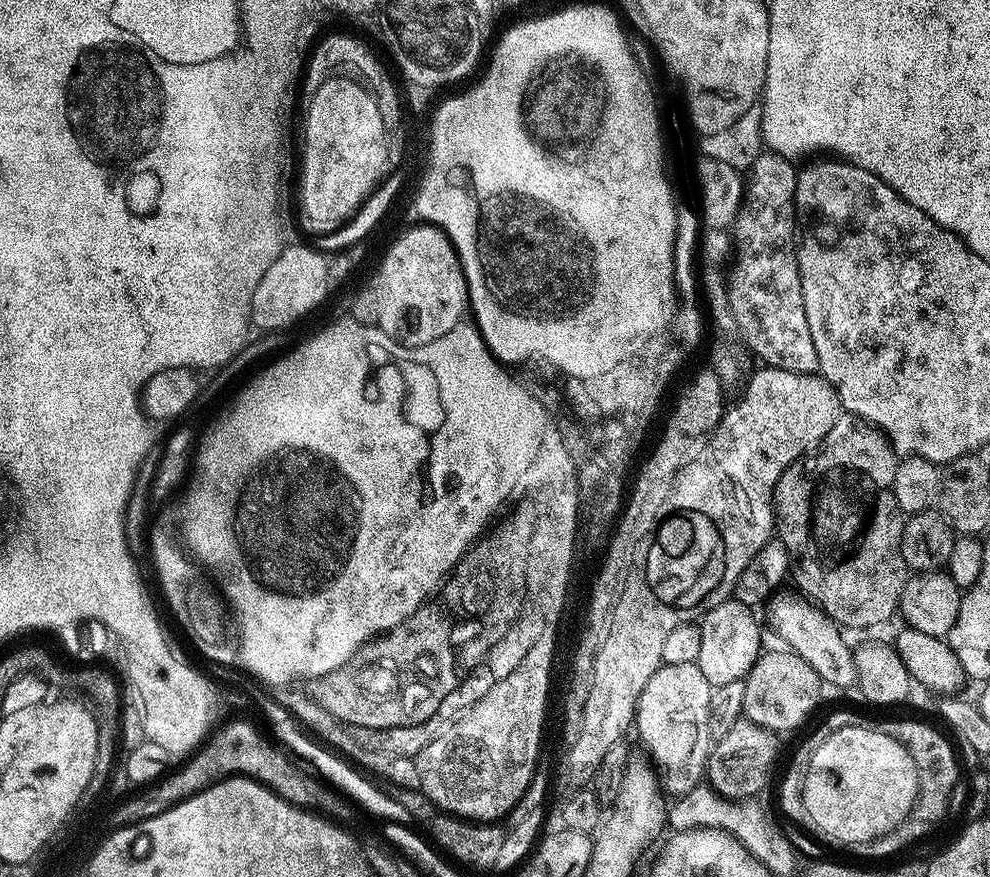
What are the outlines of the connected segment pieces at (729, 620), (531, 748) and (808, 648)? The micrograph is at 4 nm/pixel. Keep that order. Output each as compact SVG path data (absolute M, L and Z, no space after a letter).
M729 598L708 609L699 621L702 647L695 664L700 667L702 674L706 674L706 682L716 688L744 680L760 656L760 624L752 612L755 611L749 605Z
M540 640L532 648L532 656L520 664L516 676L508 676L500 688L492 688L464 720L459 720L451 730L444 728L444 736L436 744L426 746L414 757L418 770L419 795L437 804L441 813L458 816L473 822L500 822L507 817L513 806L530 786L531 778L538 769L540 735L544 732L544 707L548 704L548 679L552 676L552 651L558 648L558 640Z
M795 594L796 596L778 596L773 595L767 601L766 609L768 608L768 624L774 631L780 635L780 640L785 649L796 652L806 662L810 662L812 669L818 673L821 681L825 685L833 684L836 688L852 688L856 684L856 672L851 652L848 644L844 641L844 633L841 625L835 620L831 620L824 611L820 609L813 601L805 598L803 595Z

